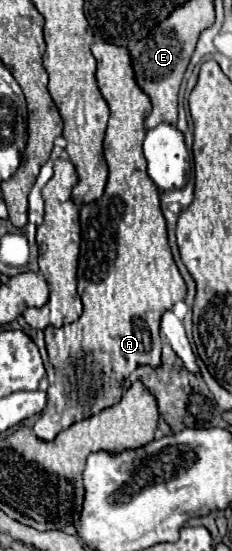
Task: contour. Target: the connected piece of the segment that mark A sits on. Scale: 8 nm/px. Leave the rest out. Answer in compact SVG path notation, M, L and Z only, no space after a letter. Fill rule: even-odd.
M94 43L92 45L92 55L96 59L96 81L98 81L98 87L100 87L100 93L102 97L106 99L108 103L108 109L110 109L110 119L108 119L108 129L106 129L106 137L104 137L104 159L108 163L108 183L106 183L106 191L104 191L104 197L100 201L94 201L90 205L82 205L80 207L80 225L82 225L82 245L80 245L80 259L78 259L78 295L84 303L84 313L80 315L80 319L71 324L55 328L48 326L44 330L44 339L47 348L50 368L47 389L47 404L44 410L40 413L36 423L34 423L34 435L42 441L52 441L62 429L70 427L74 421L78 419L86 419L88 415L96 415L100 413L102 409L108 409L112 407L114 403L120 401L122 397L122 383L126 377L126 371L130 375L138 365L150 365L150 367L160 367L160 353L162 353L162 341L160 341L160 319L162 315L172 309L174 303L182 301L184 295L186 295L186 283L182 279L182 275L178 273L178 267L172 259L172 253L170 253L170 245L168 245L168 235L166 235L166 221L164 221L164 215L160 211L160 195L156 193L156 185L152 185L152 181L148 181L148 173L144 173L146 165L144 165L144 153L140 149L142 141L144 141L144 117L152 111L152 103L148 101L148 95L146 93L140 93L140 87L136 85L134 77L132 77L132 61L128 57L128 51L122 49L122 47L116 47L116 45L108 45L108 43ZM69 380L72 383L72 389L76 391L76 397L78 397L78 409L76 409L76 417L72 417L72 413L68 413L68 397L66 397L66 391L69 391Z

